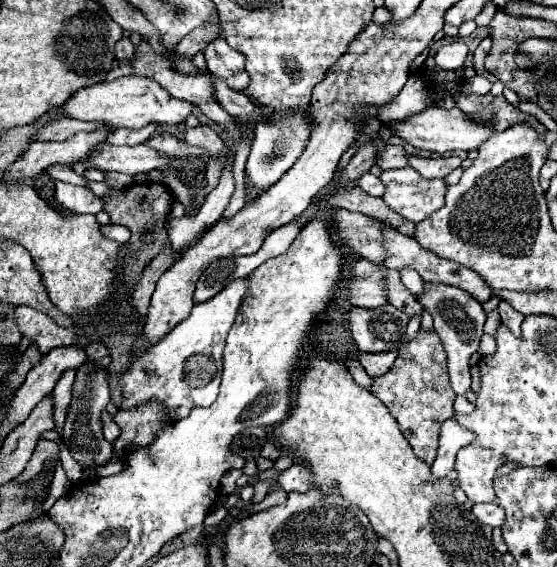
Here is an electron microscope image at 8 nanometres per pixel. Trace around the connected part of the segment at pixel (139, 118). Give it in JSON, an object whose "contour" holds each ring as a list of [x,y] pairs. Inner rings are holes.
{"contour":[[[125,76],[113,82],[101,82],[89,88],[81,88],[61,106],[69,118],[77,120],[89,120],[89,122],[105,122],[115,128],[143,128],[151,122],[155,124],[181,124],[187,120],[187,116],[193,112],[193,104],[185,100],[177,100],[159,82],[151,78],[139,78],[139,76]]]}

